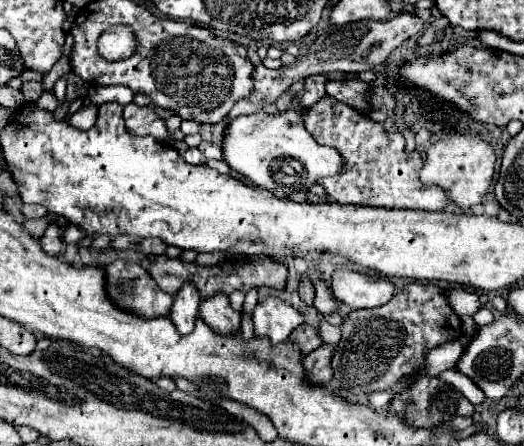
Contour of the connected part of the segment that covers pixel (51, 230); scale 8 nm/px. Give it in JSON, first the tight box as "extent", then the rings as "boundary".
{"extent":[42,225,62,255],"boundary":[[[50,225],[42,237],[42,249],[46,249],[46,253],[50,255],[60,255],[62,253],[62,239],[58,233],[58,225]]]}

